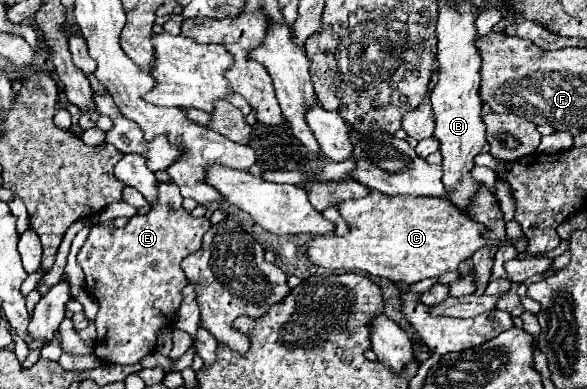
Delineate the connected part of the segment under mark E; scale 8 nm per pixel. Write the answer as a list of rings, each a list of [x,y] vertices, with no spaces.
[[[158,183],[158,191],[158,205],[152,207],[148,215],[134,215],[124,229],[116,229],[114,221],[94,225],[78,253],[78,263],[86,277],[86,291],[94,295],[100,307],[96,315],[98,337],[94,343],[94,353],[106,363],[132,365],[154,351],[160,325],[172,325],[182,303],[182,287],[188,283],[184,271],[180,269],[180,261],[200,249],[202,235],[210,229],[208,219],[194,219],[182,209],[182,195],[176,183]]]

